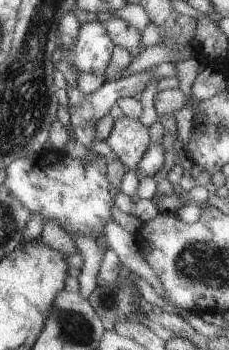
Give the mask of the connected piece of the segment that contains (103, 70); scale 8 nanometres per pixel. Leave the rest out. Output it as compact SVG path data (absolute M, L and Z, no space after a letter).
M100 18L82 26L78 43L74 43L72 49L64 50L65 59L78 65L82 72L107 75L117 46L104 19Z

